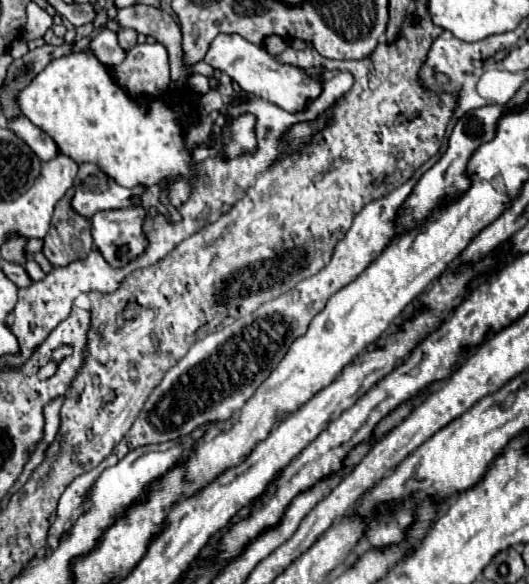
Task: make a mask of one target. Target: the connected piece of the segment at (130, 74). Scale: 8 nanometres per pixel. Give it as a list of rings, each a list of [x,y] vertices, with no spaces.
[[[137,43],[129,53],[127,59],[113,69],[115,81],[127,89],[133,97],[149,95],[157,97],[163,95],[171,83],[169,79],[169,61],[167,61],[167,49],[161,43]]]

